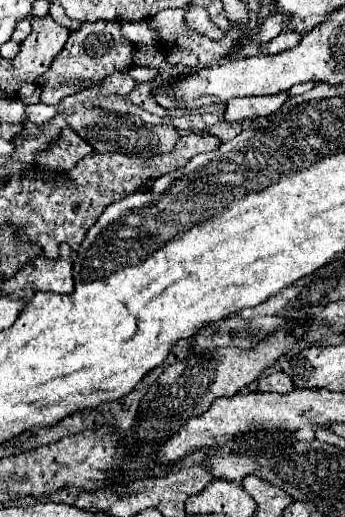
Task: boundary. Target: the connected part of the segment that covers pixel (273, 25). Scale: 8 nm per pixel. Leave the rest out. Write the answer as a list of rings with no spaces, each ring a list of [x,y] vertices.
[[[269,16],[267,20],[263,20],[261,22],[261,26],[259,26],[259,42],[263,42],[263,44],[267,44],[269,40],[273,40],[277,34],[281,34],[285,30],[285,20],[281,20],[281,16]]]

